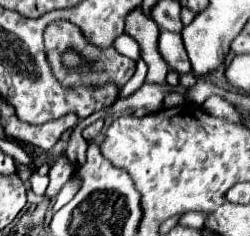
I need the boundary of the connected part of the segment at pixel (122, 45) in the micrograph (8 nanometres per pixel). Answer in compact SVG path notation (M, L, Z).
M125 33L123 35L119 35L115 41L113 41L113 47L121 53L121 55L125 55L125 57L129 57L129 59L133 59L133 61L137 61L141 55L139 55L139 45L135 43L135 41L131 41L131 37L127 37Z

